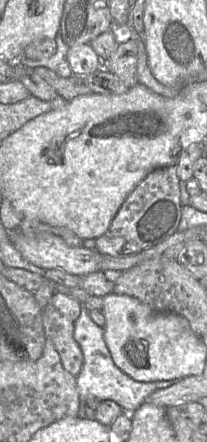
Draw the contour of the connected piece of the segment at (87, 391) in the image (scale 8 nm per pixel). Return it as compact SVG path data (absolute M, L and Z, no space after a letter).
M81 304L81 313L74 326L74 338L79 344L84 356L83 367L81 372L76 376L76 385L80 395L78 417L86 419L84 406L89 396L93 396L100 401L112 400L121 406L124 412L133 413L145 402L150 394L159 389L170 387L177 381L135 381L115 365L104 341L103 334L104 327L98 326L89 316L89 311Z

